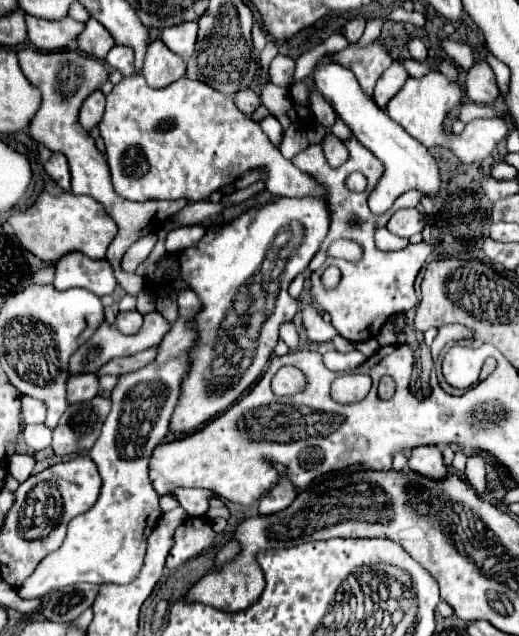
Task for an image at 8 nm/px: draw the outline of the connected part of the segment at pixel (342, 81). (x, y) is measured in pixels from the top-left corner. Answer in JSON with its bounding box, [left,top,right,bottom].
[311,54,441,214]

